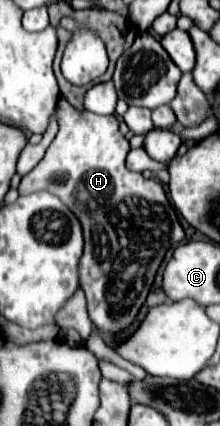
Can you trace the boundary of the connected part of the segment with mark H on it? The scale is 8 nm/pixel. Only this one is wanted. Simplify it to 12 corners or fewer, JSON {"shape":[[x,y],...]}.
{"shape":[[64,96],[20,196],[80,220],[90,320],[132,326],[184,238],[164,186],[124,166],[116,116]]}

